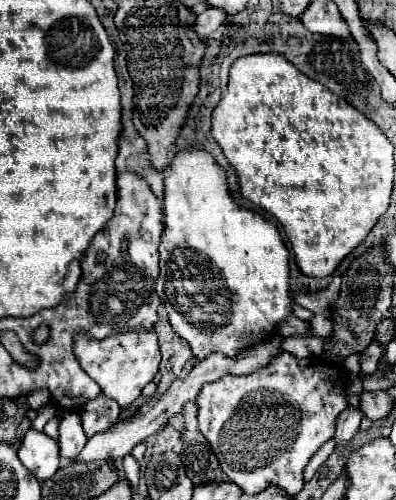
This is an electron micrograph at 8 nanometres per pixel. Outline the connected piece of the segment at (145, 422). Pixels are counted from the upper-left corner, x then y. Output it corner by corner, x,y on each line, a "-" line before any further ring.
274,335
274,337
266,339
266,341
262,341
262,345
250,347
246,353
240,353
240,355
234,357
234,359
224,357
222,353
212,353
210,357
206,357
206,361
198,361
198,363
194,365
194,369
192,369
184,379
176,379
164,395
156,395
156,397
150,399
148,403
140,405
140,411
138,411
136,417
126,419
126,421
120,421
118,425
110,427
108,431
96,433
94,437
90,437
88,443
84,445
82,453
78,455
78,459
80,459
80,461
118,459
118,457
122,459
122,457
128,455
138,443
142,443
142,441
148,439
150,435
156,435
156,433
168,423
170,417
174,417
174,415
178,415
178,413
182,411
182,405
184,405
186,401
194,401
204,383
216,381
216,379
220,379
220,377
224,377
224,375
246,375
246,373
250,373
250,371
256,371
256,369
262,369
262,367
270,365
272,359
282,353
282,349
280,349
282,341
284,341
282,335

